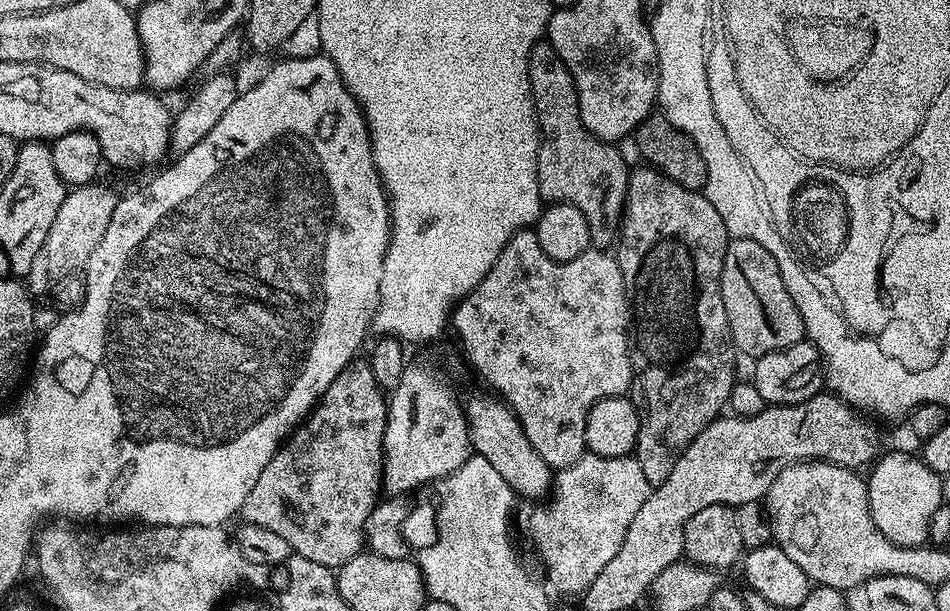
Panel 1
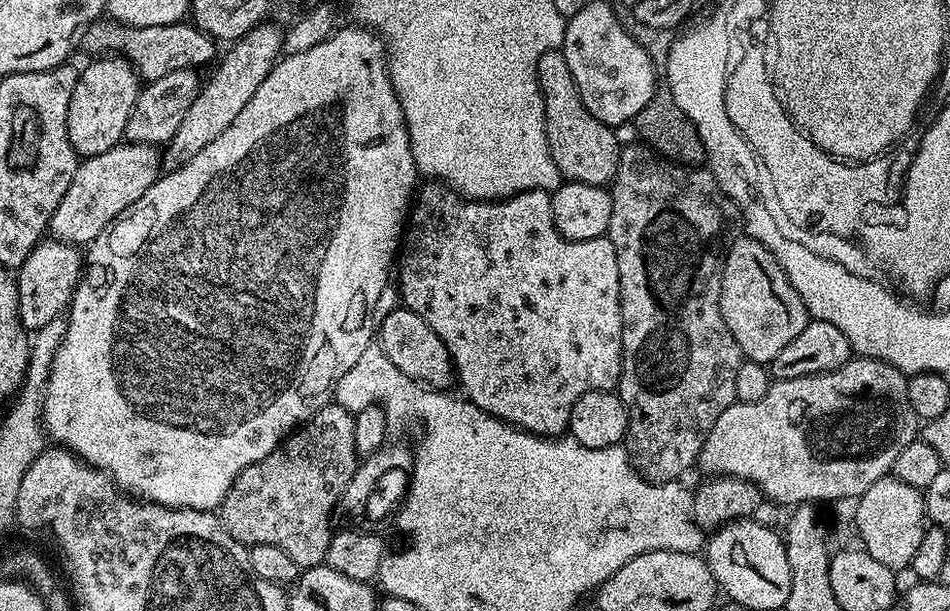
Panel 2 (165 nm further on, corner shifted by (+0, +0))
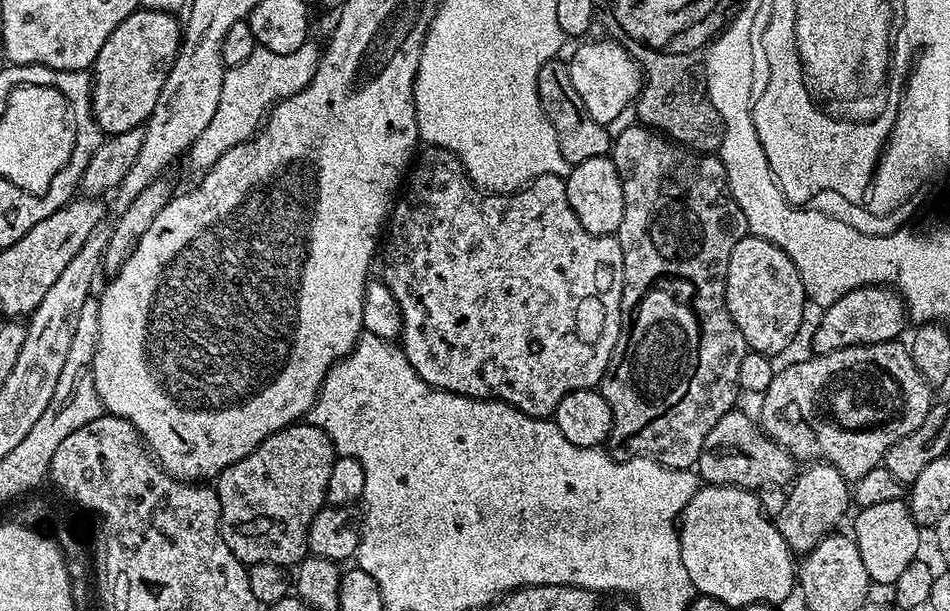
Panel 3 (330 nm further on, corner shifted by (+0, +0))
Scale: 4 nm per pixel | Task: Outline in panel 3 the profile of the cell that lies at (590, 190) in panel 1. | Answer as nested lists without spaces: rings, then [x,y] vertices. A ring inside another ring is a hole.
[[[557,58],[546,62],[542,70],[538,70],[538,98],[542,102],[546,118],[550,118],[550,126],[554,126],[554,134],[558,138],[558,150],[562,150],[562,158],[566,158],[566,162],[574,165],[586,162],[586,158],[609,155],[613,137],[609,129],[594,122],[594,118],[590,118],[590,110],[582,106],[582,98],[578,98],[578,90],[574,90],[570,70],[563,59]]]

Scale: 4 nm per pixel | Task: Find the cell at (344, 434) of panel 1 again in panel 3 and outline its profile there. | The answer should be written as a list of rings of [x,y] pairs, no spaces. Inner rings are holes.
[[[297,422],[290,428],[283,428],[274,434],[270,434],[253,452],[246,454],[246,458],[234,462],[230,466],[226,466],[226,470],[222,470],[219,476],[215,477],[214,487],[216,497],[220,500],[220,533],[226,542],[226,546],[230,546],[232,553],[234,553],[245,566],[257,564],[258,562],[270,562],[271,564],[279,564],[281,566],[295,566],[299,564],[305,556],[309,555],[308,531],[310,530],[310,522],[314,518],[314,514],[318,514],[320,509],[325,507],[326,482],[330,479],[330,470],[334,466],[337,455],[336,448],[323,430],[318,426],[314,426],[311,422]]]

